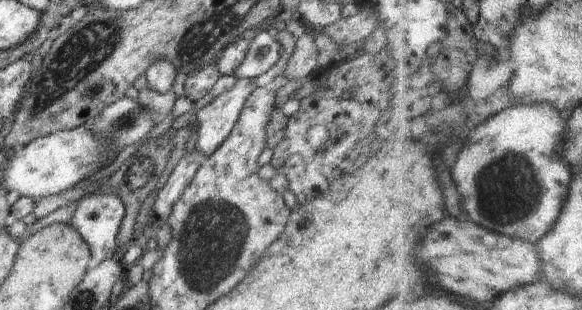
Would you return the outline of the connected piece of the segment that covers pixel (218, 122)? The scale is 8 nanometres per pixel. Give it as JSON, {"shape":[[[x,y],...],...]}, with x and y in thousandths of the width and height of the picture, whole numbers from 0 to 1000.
{"shape":[[[405,255],[397,284],[369,313],[363,332],[335,368],[340,394],[337,477],[352,506],[366,497],[366,487],[393,439],[421,326],[442,284],[435,255]]]}

